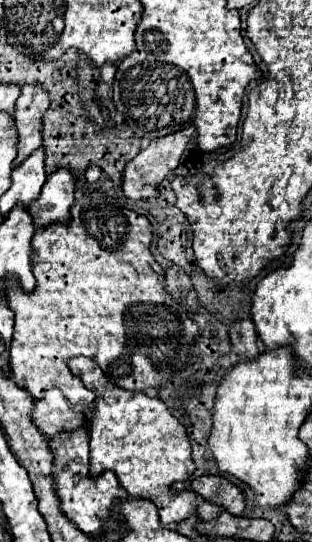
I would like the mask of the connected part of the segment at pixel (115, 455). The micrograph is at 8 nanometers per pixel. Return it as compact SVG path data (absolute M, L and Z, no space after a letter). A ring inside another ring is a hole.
M75 357L69 361L69 369L81 377L83 385L93 389L97 393L95 401L95 413L91 417L91 427L89 427L89 447L91 447L91 477L97 479L101 473L107 469L115 471L121 487L139 499L149 499L157 505L161 525L171 525L171 523L181 523L187 517L191 517L197 511L197 493L193 491L175 491L171 485L175 481L191 479L195 473L195 463L191 459L191 443L187 437L185 427L171 415L171 411L165 407L165 403L157 397L149 397L145 393L133 393L125 391L103 375L103 371L87 357Z

